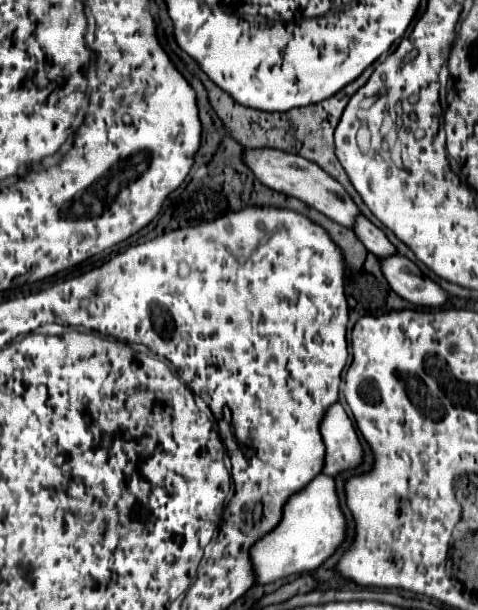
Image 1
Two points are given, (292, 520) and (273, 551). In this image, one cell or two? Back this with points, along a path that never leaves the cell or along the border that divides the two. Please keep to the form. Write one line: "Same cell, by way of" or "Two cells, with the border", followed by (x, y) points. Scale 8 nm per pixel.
Same cell, by way of (288, 537)

